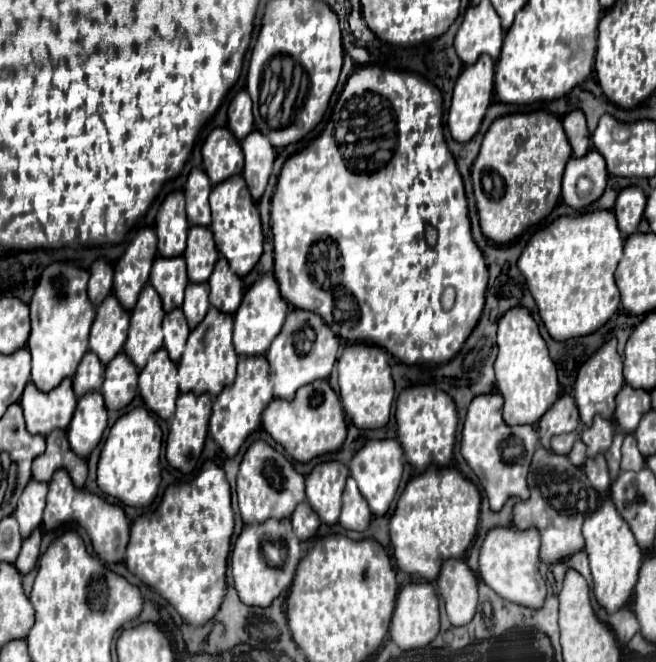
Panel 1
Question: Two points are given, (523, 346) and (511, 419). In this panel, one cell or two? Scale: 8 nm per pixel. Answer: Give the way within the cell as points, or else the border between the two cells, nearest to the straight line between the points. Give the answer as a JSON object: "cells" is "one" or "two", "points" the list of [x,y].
{"cells":"one","points":[[510,400]]}

